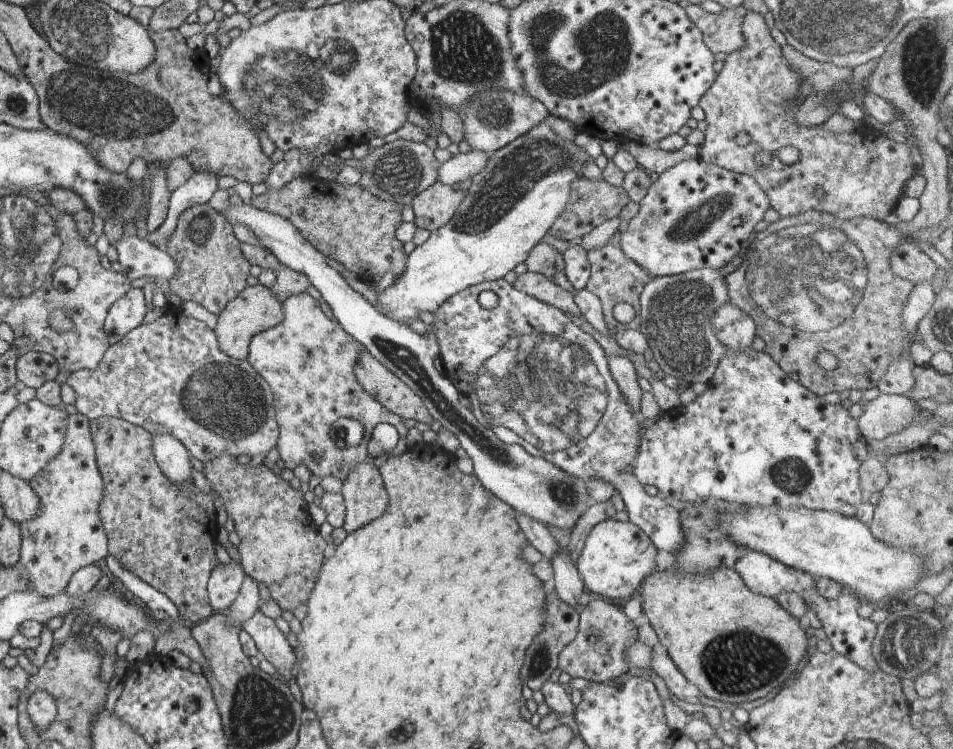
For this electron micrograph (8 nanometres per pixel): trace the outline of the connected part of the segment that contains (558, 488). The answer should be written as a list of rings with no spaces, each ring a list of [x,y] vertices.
[[[232,204],[229,209],[222,213],[230,224],[244,224],[256,232],[261,246],[268,249],[284,267],[290,267],[304,273],[311,285],[321,294],[322,300],[328,303],[335,319],[342,328],[353,336],[366,350],[381,362],[390,372],[393,372],[402,382],[412,389],[424,402],[424,406],[430,411],[434,419],[440,422],[442,427],[449,428],[460,441],[461,447],[468,453],[473,462],[473,472],[482,486],[497,496],[502,502],[510,505],[517,513],[529,516],[547,527],[555,527],[561,531],[571,532],[578,519],[591,507],[593,501],[586,491],[586,482],[580,477],[575,477],[554,463],[540,456],[532,456],[520,445],[509,445],[502,442],[490,428],[484,427],[472,410],[460,403],[459,390],[448,380],[444,374],[436,369],[434,360],[439,357],[439,344],[434,334],[422,337],[412,331],[406,324],[399,323],[384,316],[375,306],[369,303],[360,293],[354,291],[336,270],[332,269],[324,261],[323,254],[318,251],[301,232],[287,219],[276,213],[256,209],[251,205]]]

